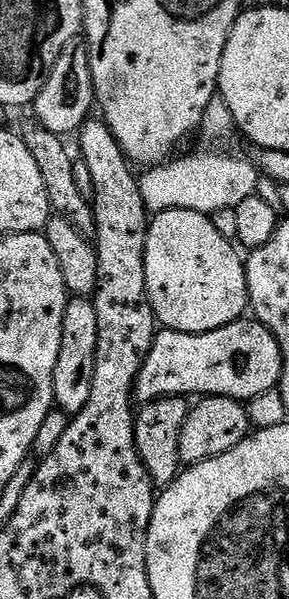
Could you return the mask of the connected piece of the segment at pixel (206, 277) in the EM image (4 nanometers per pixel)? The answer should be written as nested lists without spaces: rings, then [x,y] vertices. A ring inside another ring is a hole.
[[[198,211],[156,212],[147,233],[145,276],[149,304],[158,324],[170,331],[192,335],[211,333],[238,322],[244,316],[241,314],[250,310],[242,252],[215,229],[210,216]]]

